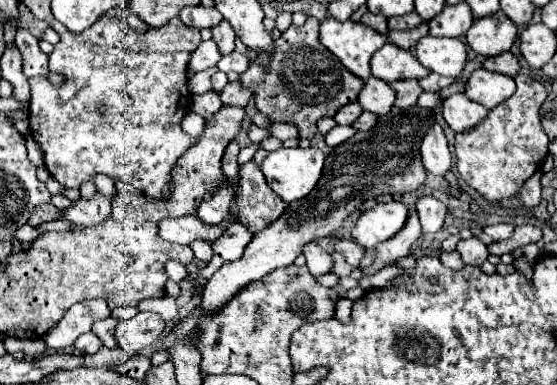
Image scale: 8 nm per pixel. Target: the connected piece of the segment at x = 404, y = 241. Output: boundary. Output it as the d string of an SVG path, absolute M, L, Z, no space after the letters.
M411 208L409 214L407 214L407 220L405 220L405 226L393 238L389 238L389 240L385 240L385 242L381 242L377 246L377 258L369 268L363 270L363 274L375 274L377 270L393 264L395 260L399 260L403 256L407 256L411 246L413 246L413 242L419 236L421 236L419 218L417 218L415 208Z

